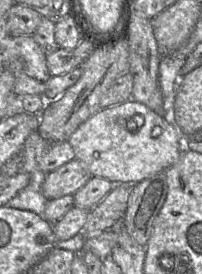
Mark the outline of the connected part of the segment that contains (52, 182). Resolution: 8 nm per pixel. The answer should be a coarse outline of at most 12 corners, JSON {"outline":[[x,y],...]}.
{"outline":[[73,159],[47,173],[47,200],[74,195],[92,177]]}

